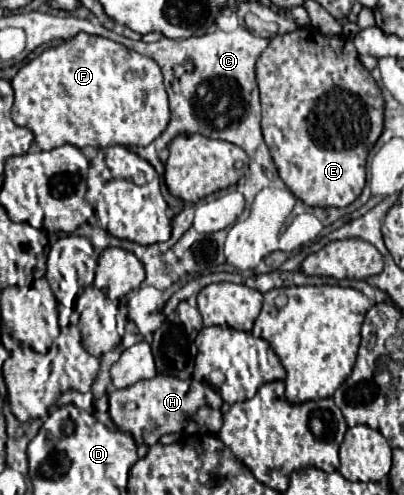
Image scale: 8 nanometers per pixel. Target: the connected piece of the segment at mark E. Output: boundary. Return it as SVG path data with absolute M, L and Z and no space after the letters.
M299 28L291 34L283 34L283 36L275 36L271 38L267 50L261 54L261 58L257 60L257 82L259 82L259 92L261 92L261 106L263 106L263 136L265 142L271 150L273 162L277 166L277 172L281 176L281 180L287 184L287 188L293 192L293 196L301 202L305 202L307 206L319 206L319 208L345 208L349 206L363 190L365 186L365 164L367 164L367 154L373 148L373 144L377 142L377 138L383 132L383 96L381 90L377 88L373 76L369 74L369 70L363 68L363 64L357 58L357 50L353 46L353 40L347 36L325 36L319 30L313 28Z

